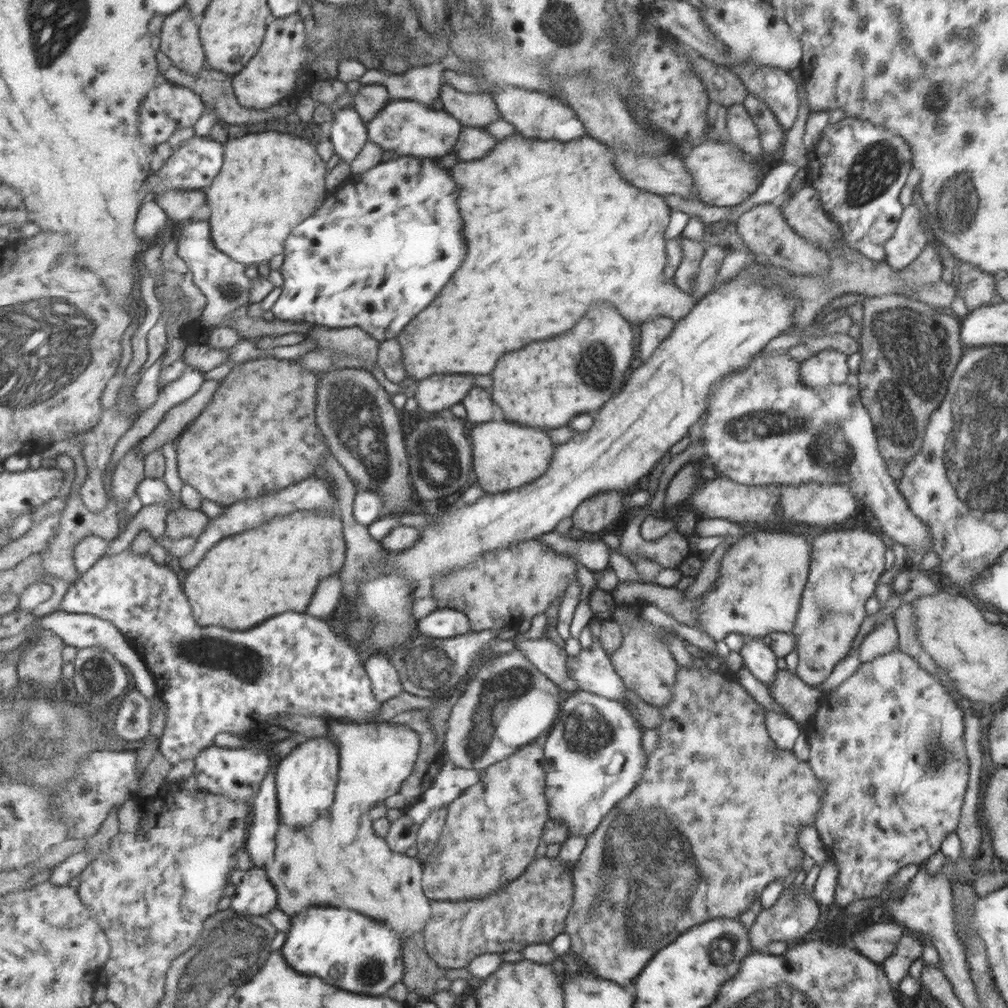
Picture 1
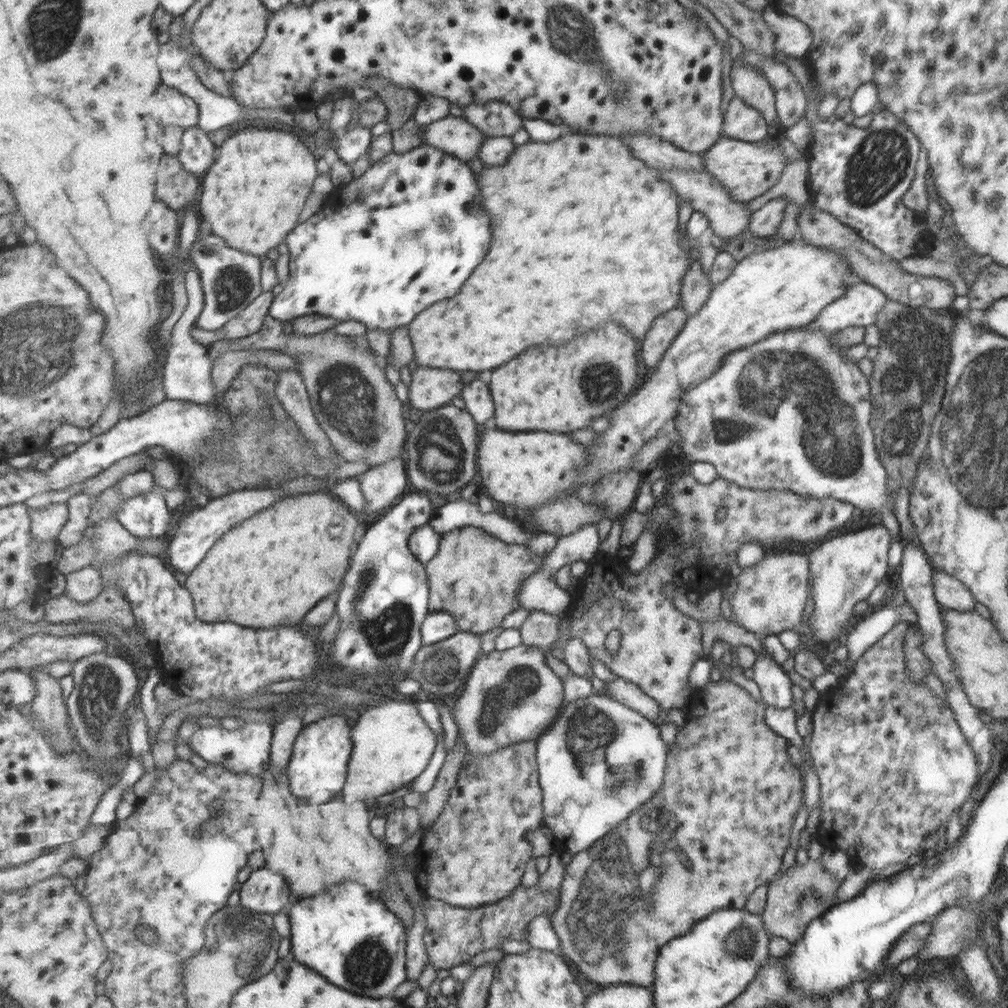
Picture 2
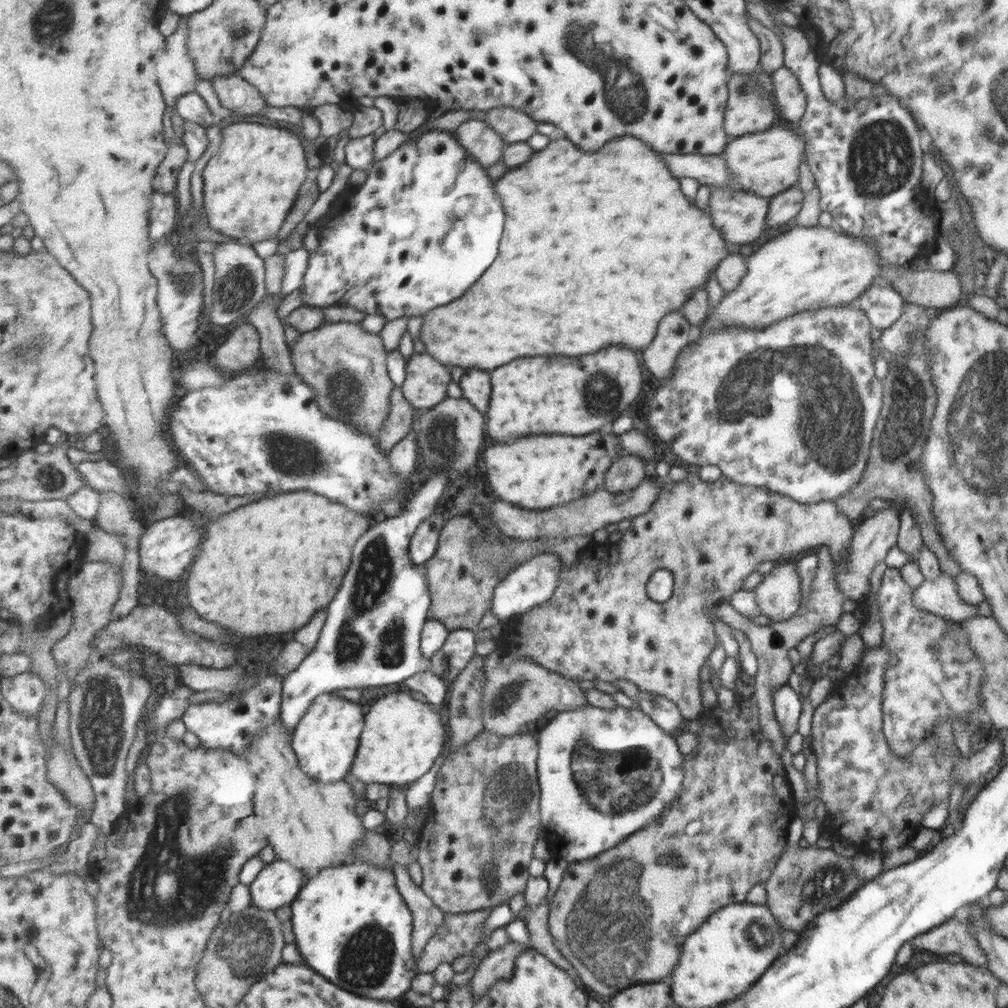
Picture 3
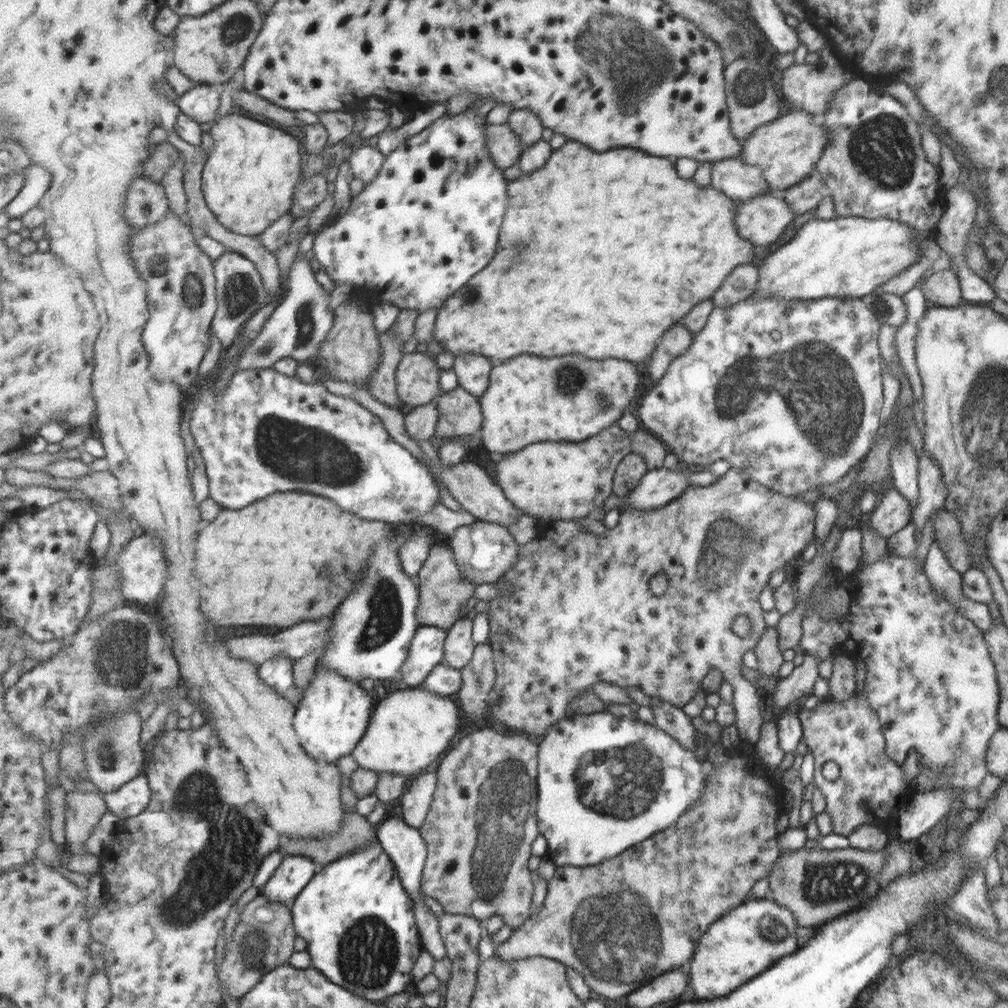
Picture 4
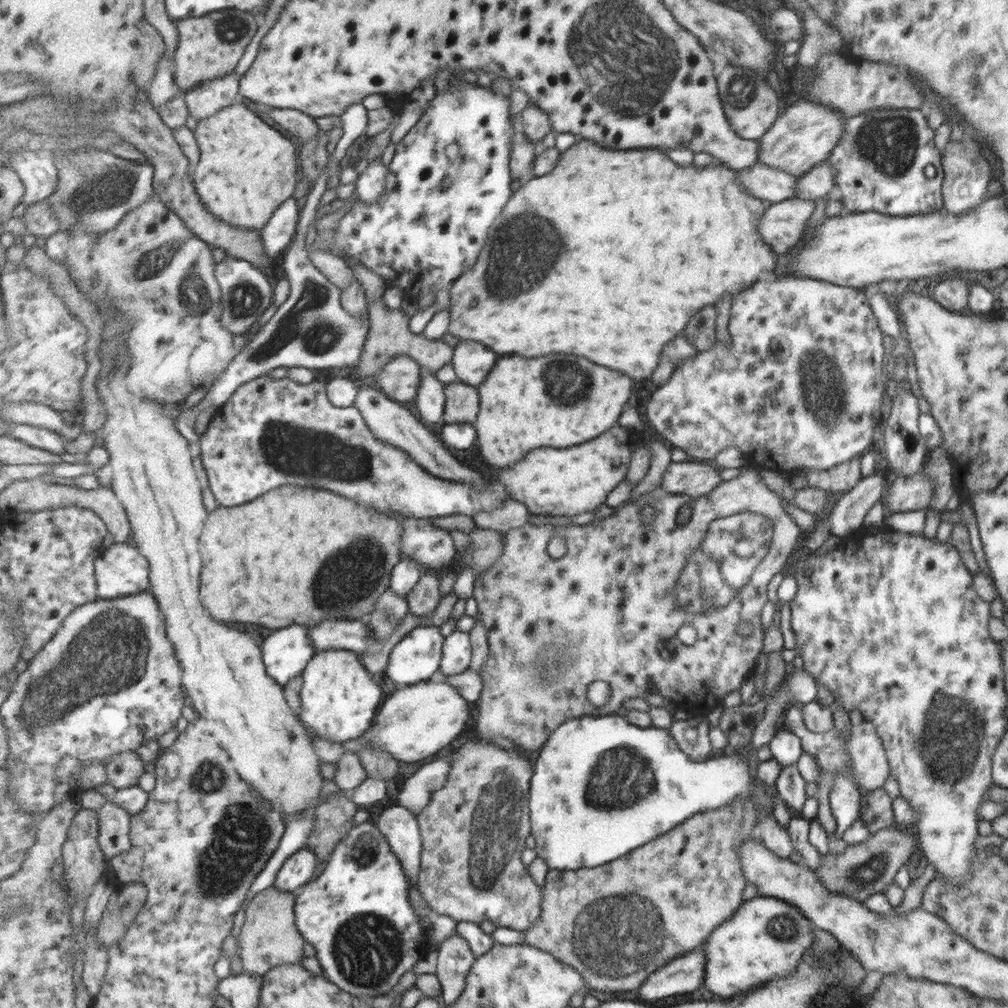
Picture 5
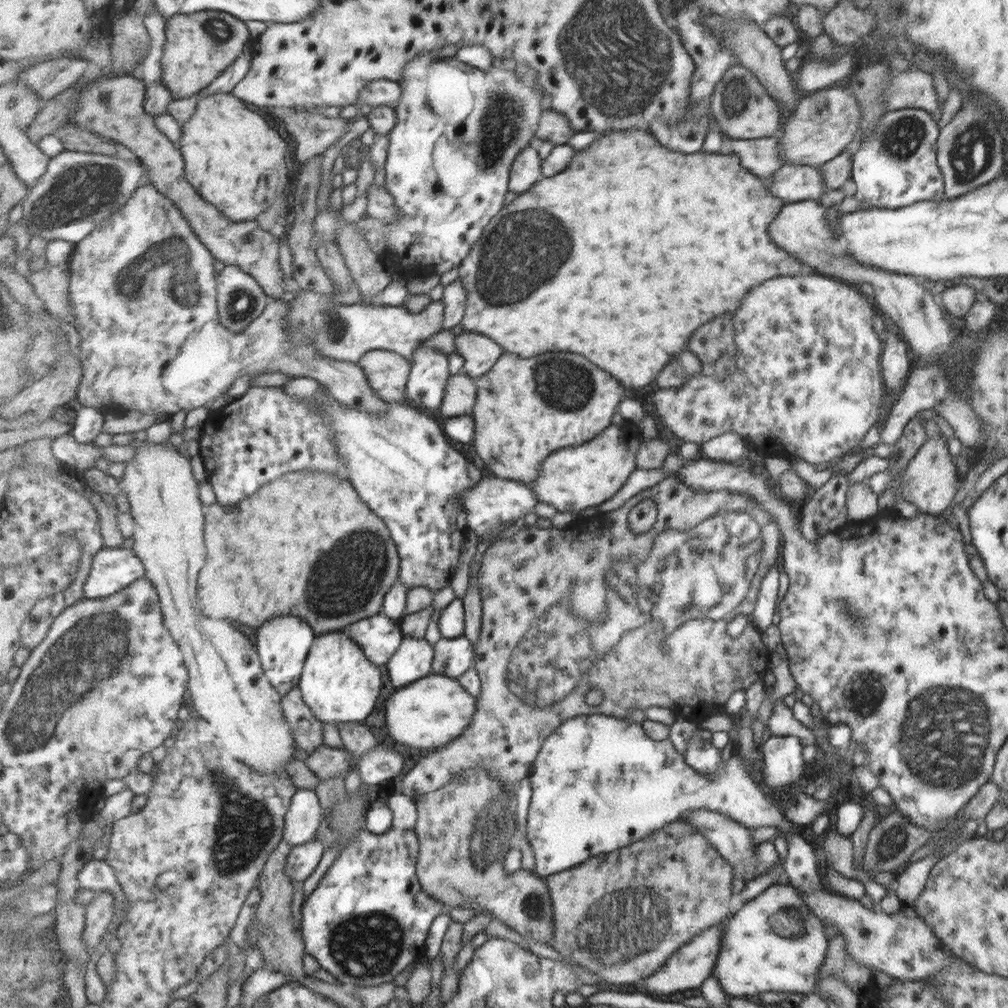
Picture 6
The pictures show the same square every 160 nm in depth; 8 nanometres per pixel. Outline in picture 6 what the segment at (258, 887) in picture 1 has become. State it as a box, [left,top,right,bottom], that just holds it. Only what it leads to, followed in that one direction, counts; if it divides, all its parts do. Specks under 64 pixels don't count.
[286,840,326,883]

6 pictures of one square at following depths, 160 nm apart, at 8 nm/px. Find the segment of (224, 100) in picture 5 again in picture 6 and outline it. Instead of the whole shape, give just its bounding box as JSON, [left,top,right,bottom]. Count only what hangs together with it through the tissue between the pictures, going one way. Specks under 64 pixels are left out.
[201,43,253,96]

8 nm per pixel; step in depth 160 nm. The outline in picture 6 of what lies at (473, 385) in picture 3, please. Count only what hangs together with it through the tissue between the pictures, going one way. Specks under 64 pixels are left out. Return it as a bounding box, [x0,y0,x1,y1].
[455,331,504,379]

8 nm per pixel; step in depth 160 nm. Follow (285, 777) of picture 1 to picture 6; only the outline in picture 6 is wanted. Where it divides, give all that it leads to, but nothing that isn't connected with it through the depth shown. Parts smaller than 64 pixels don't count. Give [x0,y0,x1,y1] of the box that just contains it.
[298,631,383,724]

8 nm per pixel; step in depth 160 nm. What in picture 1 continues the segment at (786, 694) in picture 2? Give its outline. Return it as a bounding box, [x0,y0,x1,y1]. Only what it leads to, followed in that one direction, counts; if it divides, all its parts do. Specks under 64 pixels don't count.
[739,637,777,686]

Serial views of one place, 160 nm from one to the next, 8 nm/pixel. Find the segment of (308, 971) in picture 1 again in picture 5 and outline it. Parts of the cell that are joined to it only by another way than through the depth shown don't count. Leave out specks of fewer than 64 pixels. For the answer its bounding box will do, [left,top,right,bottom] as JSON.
[296,821,429,1000]

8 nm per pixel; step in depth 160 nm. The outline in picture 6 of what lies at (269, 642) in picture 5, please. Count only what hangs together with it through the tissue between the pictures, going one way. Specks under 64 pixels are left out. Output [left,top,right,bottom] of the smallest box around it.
[256,616,317,696]

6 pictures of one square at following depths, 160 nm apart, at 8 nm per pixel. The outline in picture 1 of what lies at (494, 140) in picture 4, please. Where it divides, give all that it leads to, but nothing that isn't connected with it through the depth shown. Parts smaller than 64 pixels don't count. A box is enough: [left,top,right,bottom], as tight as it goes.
[367,100,465,159]

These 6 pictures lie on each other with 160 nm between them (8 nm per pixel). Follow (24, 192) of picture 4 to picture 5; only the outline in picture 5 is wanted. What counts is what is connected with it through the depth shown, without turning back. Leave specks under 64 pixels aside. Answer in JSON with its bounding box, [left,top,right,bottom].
[9,149,57,206]

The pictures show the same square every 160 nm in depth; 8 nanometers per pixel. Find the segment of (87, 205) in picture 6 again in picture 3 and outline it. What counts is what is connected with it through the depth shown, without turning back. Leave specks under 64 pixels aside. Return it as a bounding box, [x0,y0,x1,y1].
[150,191,177,242]

